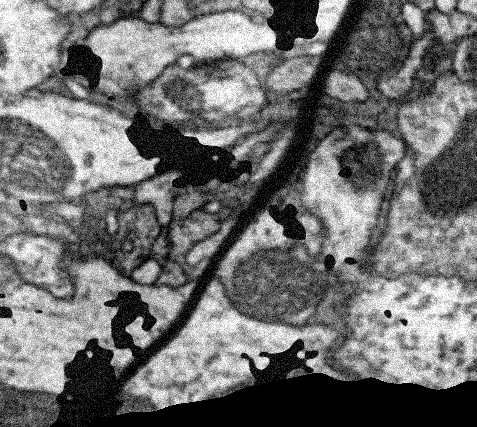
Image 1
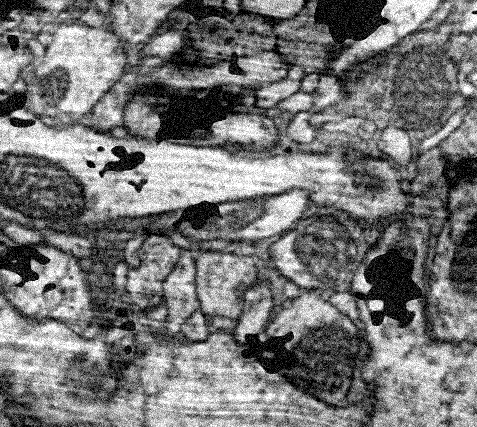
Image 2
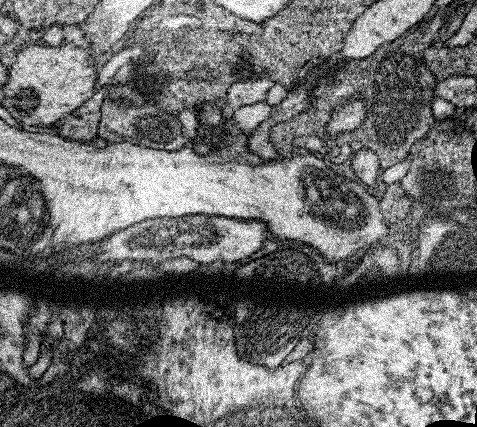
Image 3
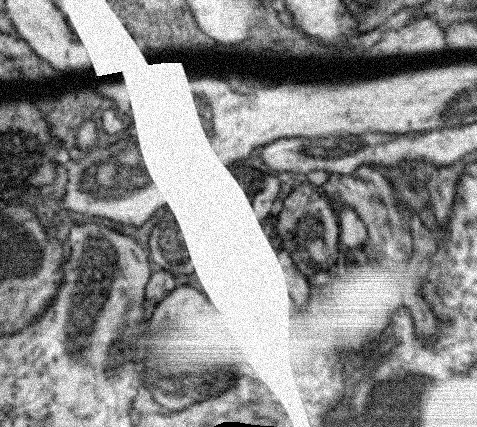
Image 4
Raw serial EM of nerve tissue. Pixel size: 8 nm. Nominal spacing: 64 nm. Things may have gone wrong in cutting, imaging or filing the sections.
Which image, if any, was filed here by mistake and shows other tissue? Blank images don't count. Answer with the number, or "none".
none

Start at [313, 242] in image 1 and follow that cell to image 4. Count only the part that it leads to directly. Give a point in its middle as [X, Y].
[159, 284]

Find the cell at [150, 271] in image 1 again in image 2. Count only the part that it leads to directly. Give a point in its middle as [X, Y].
[156, 313]

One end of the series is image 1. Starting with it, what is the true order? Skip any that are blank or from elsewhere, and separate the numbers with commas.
1, 2, 3, 4

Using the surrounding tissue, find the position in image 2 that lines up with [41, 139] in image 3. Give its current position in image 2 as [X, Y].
[65, 131]

